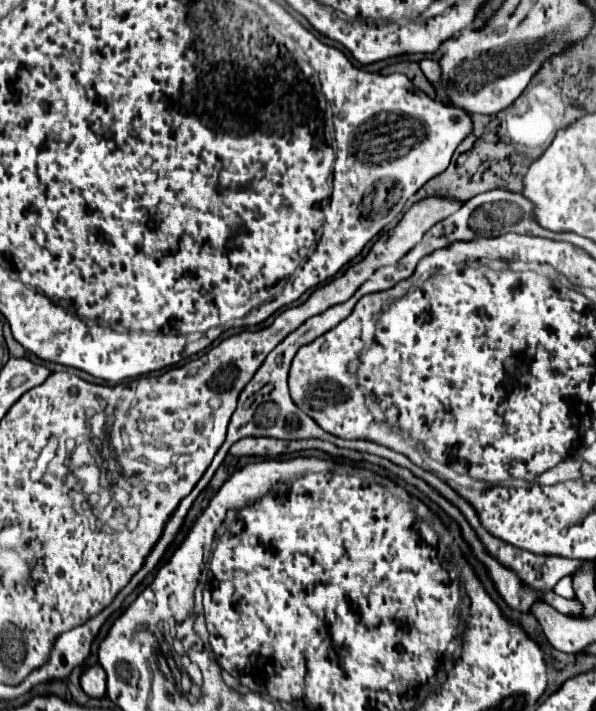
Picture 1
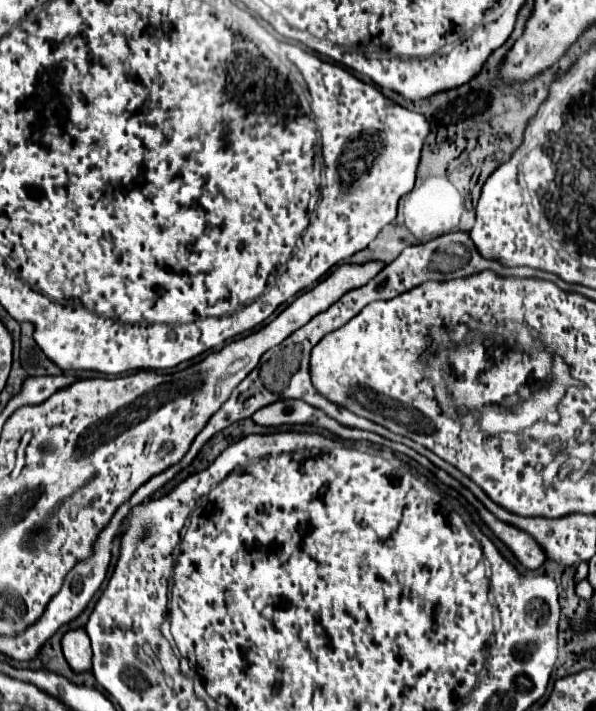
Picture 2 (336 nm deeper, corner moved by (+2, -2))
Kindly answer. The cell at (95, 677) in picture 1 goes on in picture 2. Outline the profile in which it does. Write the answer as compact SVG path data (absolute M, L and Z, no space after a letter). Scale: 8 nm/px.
M84 629L68 631L62 639L62 649L64 649L64 657L74 673L90 671L92 651L90 651L90 639Z

